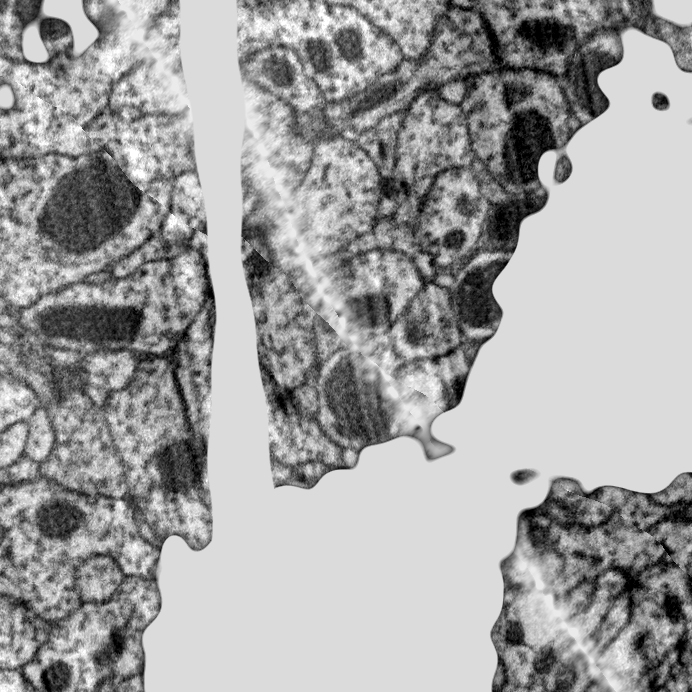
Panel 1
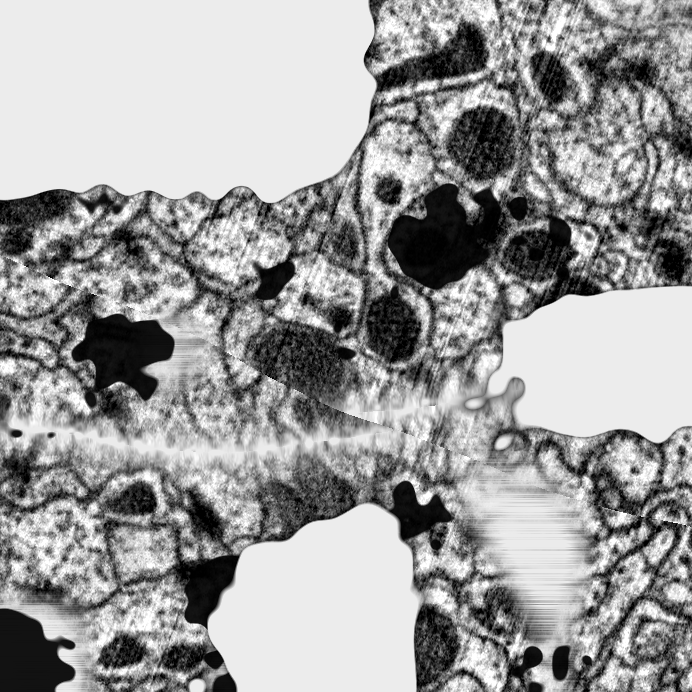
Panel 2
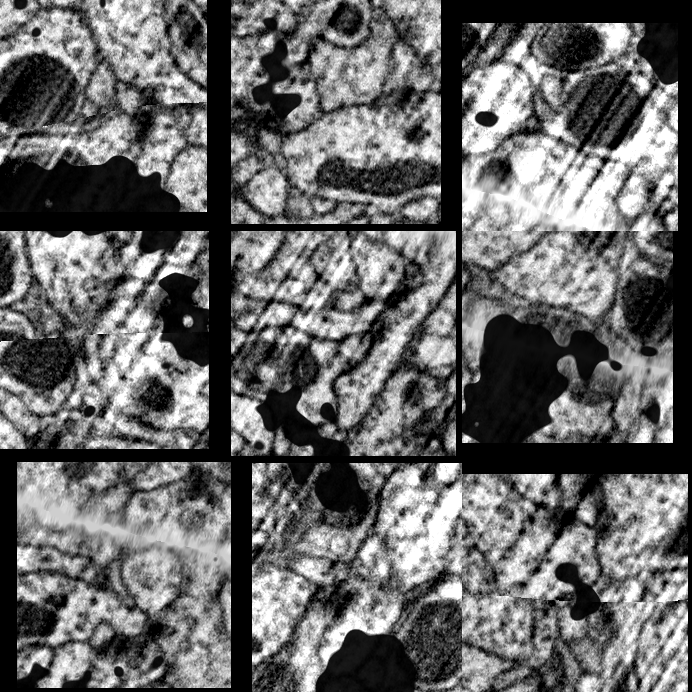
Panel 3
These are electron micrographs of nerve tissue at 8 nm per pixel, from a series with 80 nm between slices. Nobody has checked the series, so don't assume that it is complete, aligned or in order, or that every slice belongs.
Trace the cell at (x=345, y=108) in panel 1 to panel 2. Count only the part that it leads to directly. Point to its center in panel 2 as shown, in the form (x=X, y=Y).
(x=423, y=42)

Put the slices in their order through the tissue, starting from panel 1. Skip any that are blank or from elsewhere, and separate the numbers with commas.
1, 2, 3

